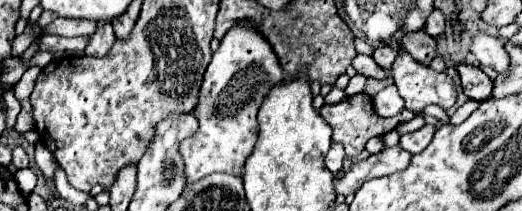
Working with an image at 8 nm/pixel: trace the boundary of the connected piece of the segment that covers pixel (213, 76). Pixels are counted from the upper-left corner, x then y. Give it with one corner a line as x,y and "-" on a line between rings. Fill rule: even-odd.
235,24
223,36
219,50
207,66
199,104
193,112
199,120
199,130
181,142
187,184
213,172
241,174
257,142
257,110
269,88
279,84
279,80
283,80
283,70
271,44
259,36
255,24

